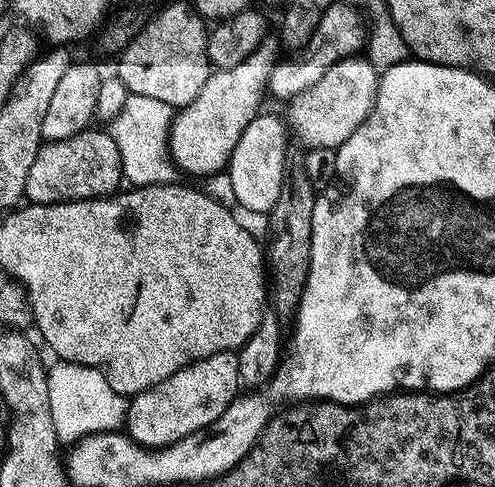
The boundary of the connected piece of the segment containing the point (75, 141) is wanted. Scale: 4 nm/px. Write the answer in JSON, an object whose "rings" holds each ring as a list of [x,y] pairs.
{"rings":[[[87,129],[67,139],[43,142],[36,153],[36,161],[32,161],[32,169],[28,169],[25,198],[30,203],[72,203],[75,199],[96,199],[113,195],[123,186],[120,149],[116,149],[116,141],[109,130],[94,130]]]}

